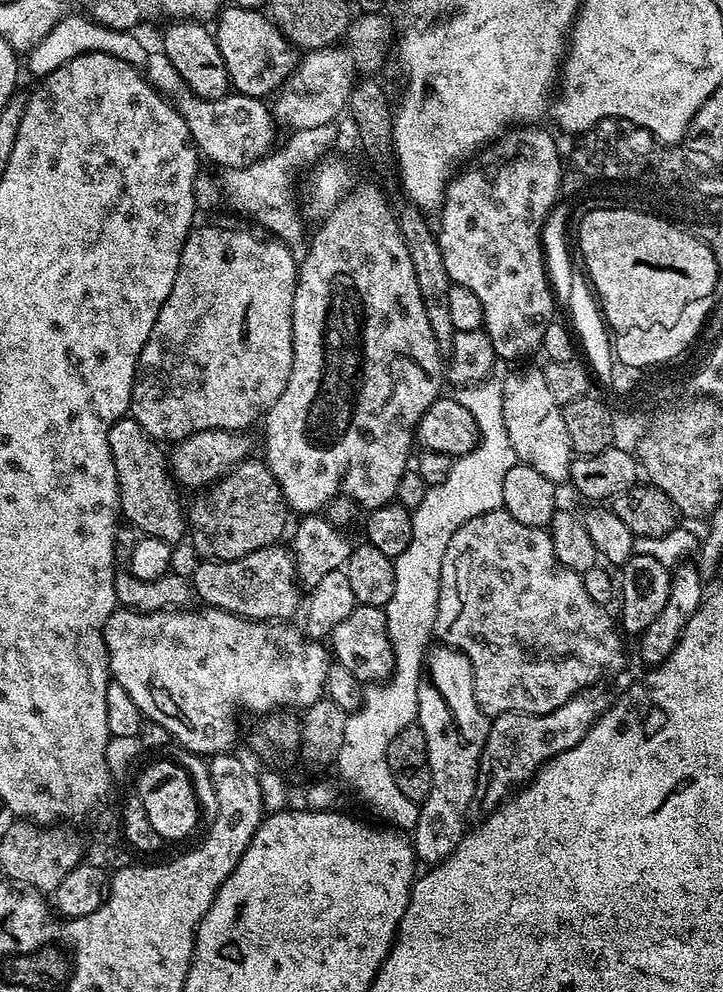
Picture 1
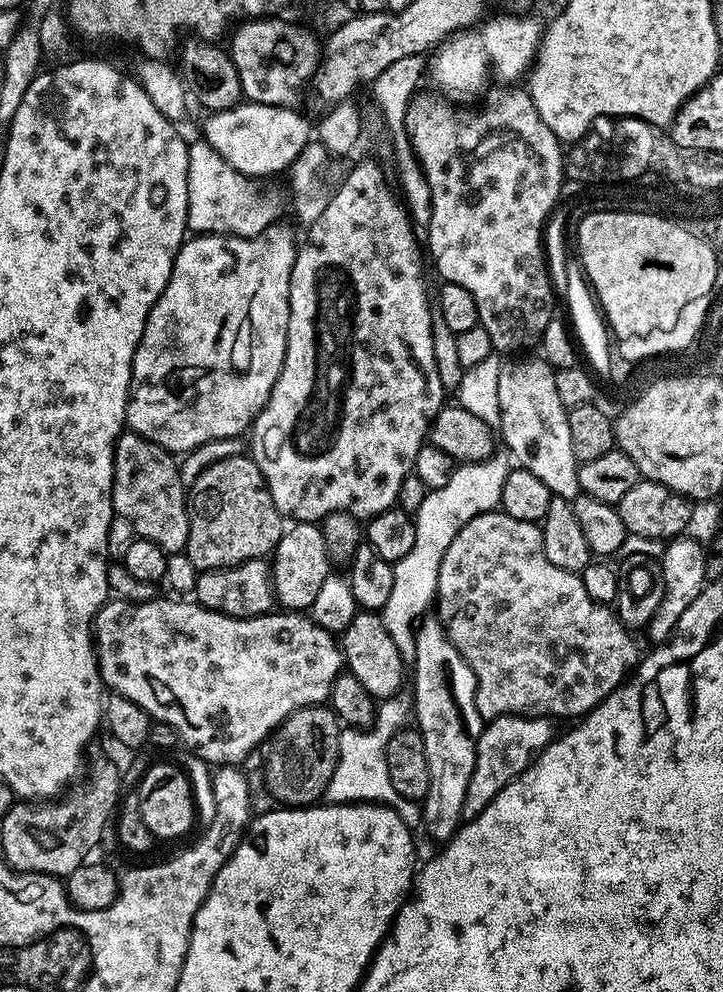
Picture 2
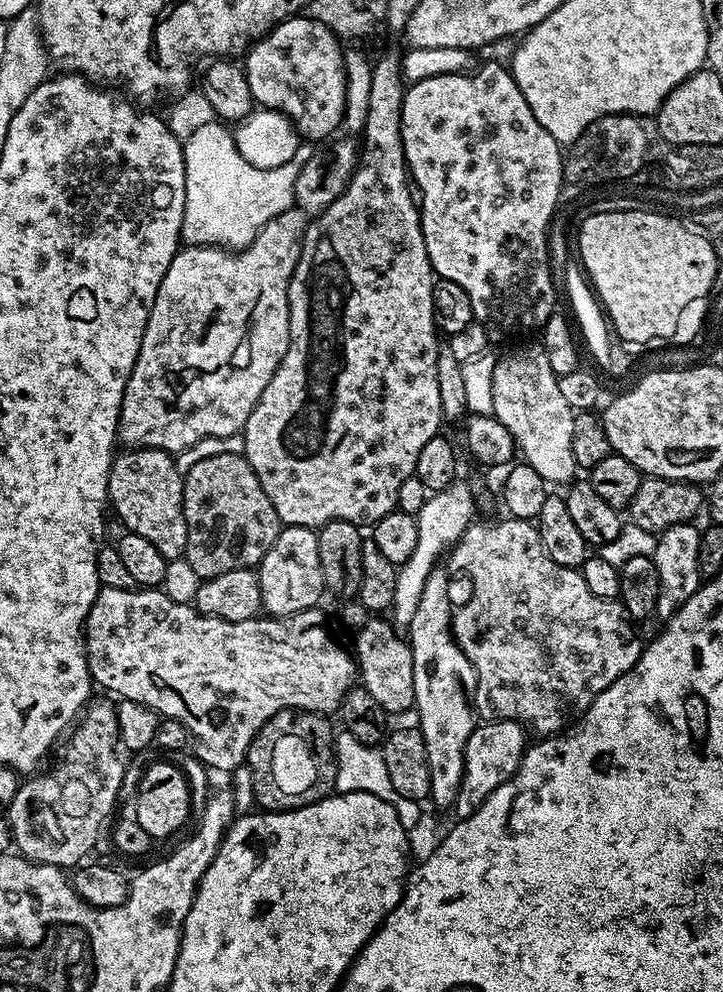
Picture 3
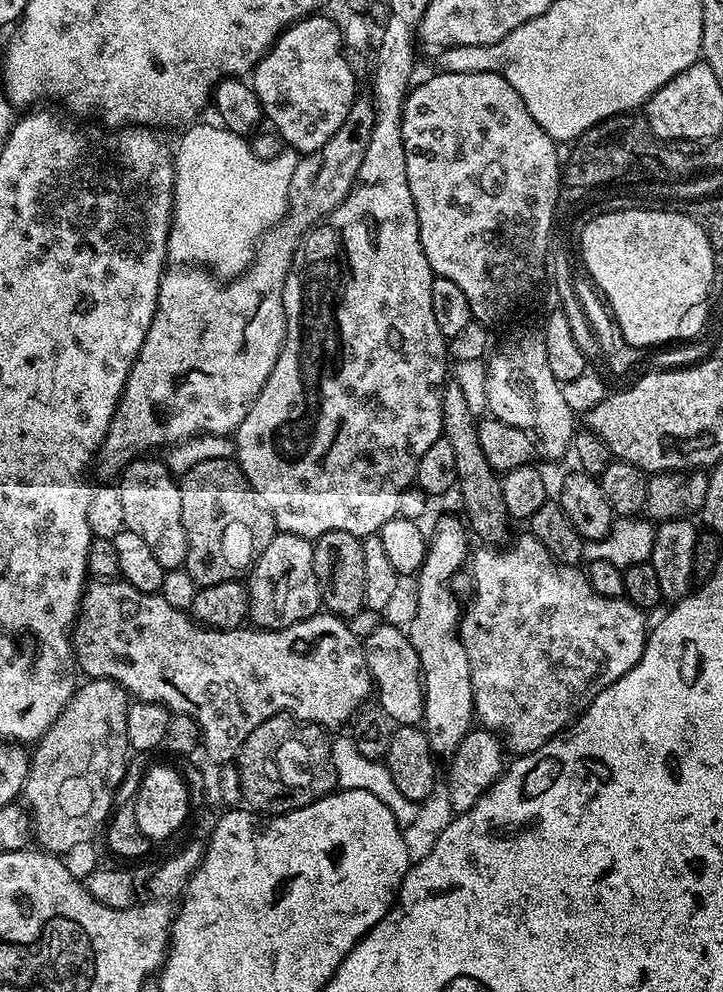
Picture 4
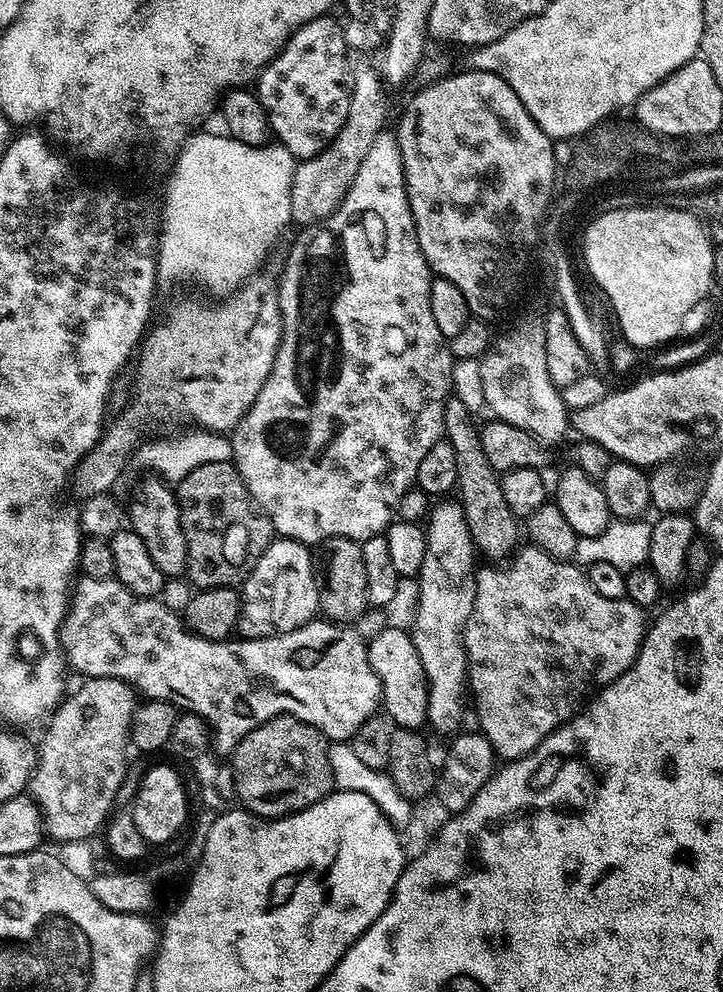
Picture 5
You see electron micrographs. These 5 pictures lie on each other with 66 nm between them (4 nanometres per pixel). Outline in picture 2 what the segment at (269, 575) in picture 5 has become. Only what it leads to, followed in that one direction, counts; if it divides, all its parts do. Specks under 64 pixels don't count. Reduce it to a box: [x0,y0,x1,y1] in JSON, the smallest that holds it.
[270,523,330,610]

